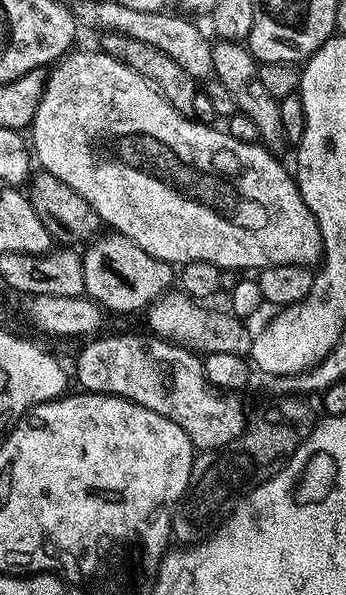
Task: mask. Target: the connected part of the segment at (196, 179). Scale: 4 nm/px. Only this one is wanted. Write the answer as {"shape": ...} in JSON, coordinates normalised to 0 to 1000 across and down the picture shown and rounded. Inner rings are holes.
{"shape":[[[272,87],[272,91],[202,89],[173,99],[139,119],[130,133],[130,158],[118,163],[113,182],[95,197],[90,224],[90,252],[101,261],[101,272],[116,284],[136,287],[147,296],[182,303],[194,316],[217,316],[263,350],[289,363],[295,375],[318,388],[353,393],[358,400],[379,402],[413,424],[425,424],[442,434],[457,434],[491,444],[532,444],[538,440],[595,440],[621,444],[642,454],[694,454],[699,457],[751,457],[777,447],[806,444],[841,444],[844,447],[913,449],[931,439],[928,385],[876,329],[858,314],[855,297],[835,292],[812,281],[812,272],[763,244],[728,239],[694,239],[679,235],[647,217],[624,218],[616,208],[572,205],[555,197],[523,192],[471,160],[439,145],[413,128],[402,128],[367,108],[344,108],[321,94]]]}

